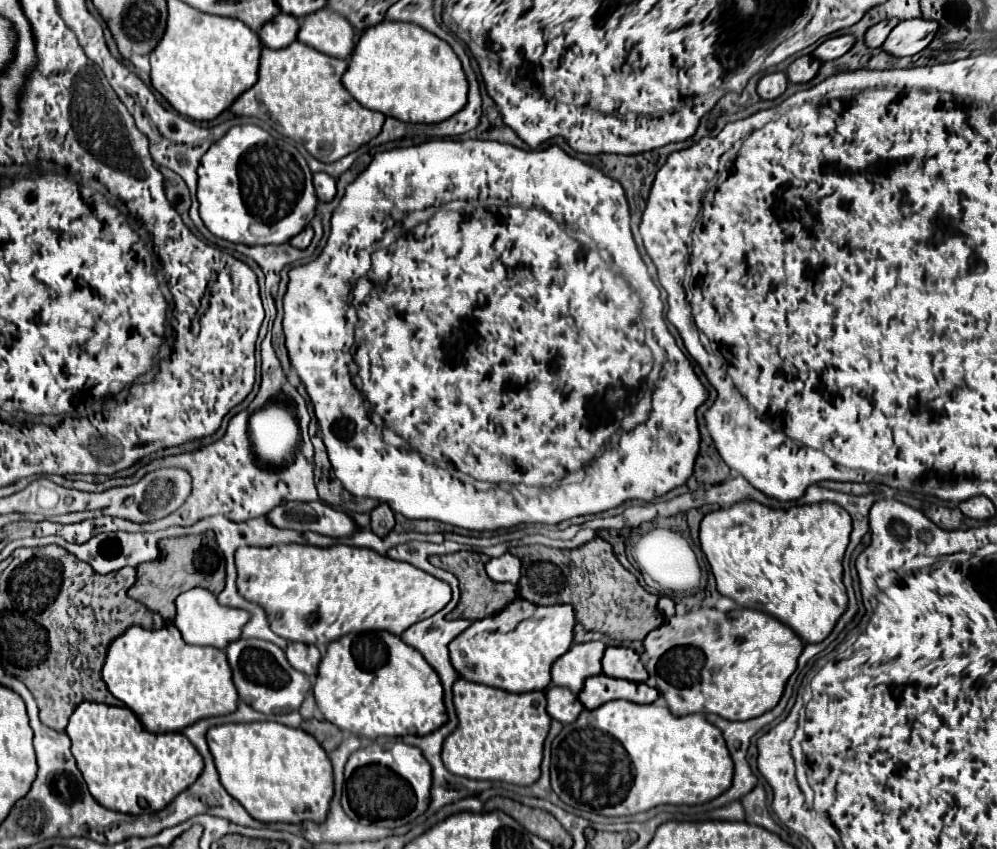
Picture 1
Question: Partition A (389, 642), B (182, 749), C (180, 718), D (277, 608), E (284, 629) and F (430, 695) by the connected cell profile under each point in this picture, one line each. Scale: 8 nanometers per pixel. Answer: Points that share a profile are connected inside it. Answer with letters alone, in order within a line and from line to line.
A F
B
C
D E

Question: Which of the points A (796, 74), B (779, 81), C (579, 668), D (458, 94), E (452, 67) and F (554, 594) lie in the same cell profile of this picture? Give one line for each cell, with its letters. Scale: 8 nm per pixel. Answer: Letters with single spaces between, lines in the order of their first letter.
A
B
C
D E
F

